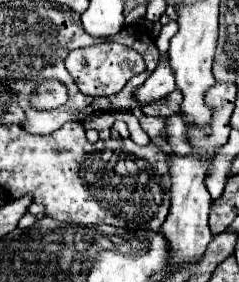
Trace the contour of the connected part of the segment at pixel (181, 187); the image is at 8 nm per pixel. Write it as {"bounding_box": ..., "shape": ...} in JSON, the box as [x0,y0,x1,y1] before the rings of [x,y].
{"bounding_box":[160,152,214,262],"shape":[[[172,152],[168,156],[168,168],[170,168],[170,180],[172,180],[170,212],[168,212],[168,218],[162,224],[160,232],[170,242],[172,260],[176,260],[176,262],[198,260],[204,254],[210,240],[214,238],[208,228],[208,212],[210,212],[212,198],[210,198],[210,192],[206,190],[206,184],[204,184],[210,164],[212,164],[212,154],[208,154],[208,156],[196,156],[196,154],[180,156],[180,154]]]}

